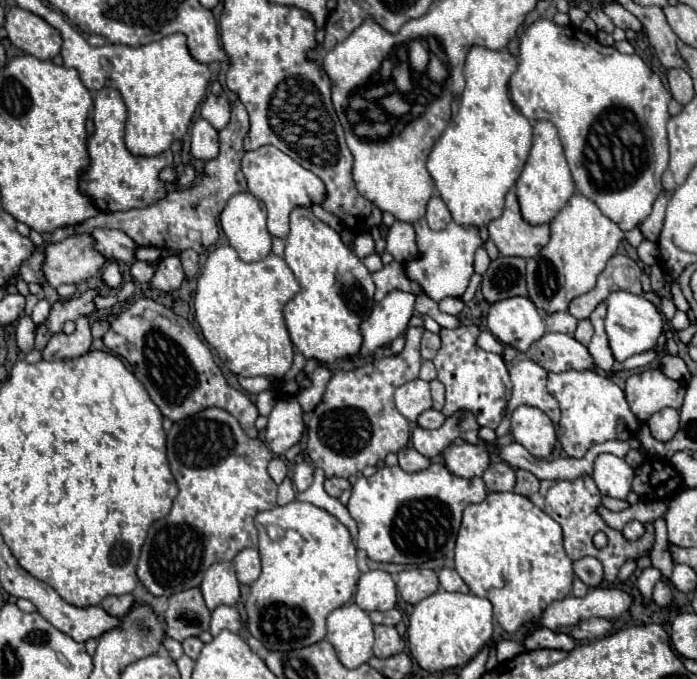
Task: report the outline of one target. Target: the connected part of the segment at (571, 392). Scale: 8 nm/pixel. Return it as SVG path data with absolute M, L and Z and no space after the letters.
M564 371L548 373L547 389L556 397L562 409L562 419L558 423L558 441L568 457L580 459L586 451L608 439L630 441L640 431L640 419L630 411L624 391L606 375L598 371Z

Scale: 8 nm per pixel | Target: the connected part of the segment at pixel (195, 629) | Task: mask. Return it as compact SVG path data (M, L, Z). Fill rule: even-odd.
M198 587L178 591L170 597L168 609L164 613L166 635L184 641L188 637L198 637L208 631L210 625L210 609L202 599L202 591Z

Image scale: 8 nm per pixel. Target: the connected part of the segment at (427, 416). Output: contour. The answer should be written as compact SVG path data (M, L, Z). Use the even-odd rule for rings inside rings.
M428 409L424 411L420 417L418 417L418 425L424 427L424 429L438 429L442 423L446 421L446 417L442 415L442 411L436 411L436 409Z

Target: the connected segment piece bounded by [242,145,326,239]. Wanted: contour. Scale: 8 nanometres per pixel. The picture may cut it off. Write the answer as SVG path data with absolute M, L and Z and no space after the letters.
M264 145L256 151L246 151L242 157L242 173L248 181L248 191L266 205L268 231L274 237L284 239L288 235L288 215L294 207L310 207L312 203L320 205L326 195L324 183L312 171L304 169L300 163L272 145Z

